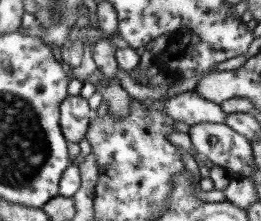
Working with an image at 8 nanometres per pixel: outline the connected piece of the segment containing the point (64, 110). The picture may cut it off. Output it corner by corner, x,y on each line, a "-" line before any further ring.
80,94
69,96
60,106
60,126
67,141
79,143
85,139
93,111

